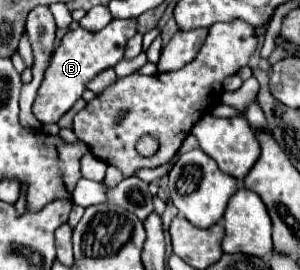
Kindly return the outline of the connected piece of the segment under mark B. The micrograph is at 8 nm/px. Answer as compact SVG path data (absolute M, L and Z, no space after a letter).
M135 17L113 19L101 31L85 31L85 29L67 31L49 61L47 73L43 77L43 83L33 103L33 115L41 123L57 123L73 107L73 103L83 95L91 79L95 79L101 71L115 67L123 59L123 49L135 33L137 33Z

